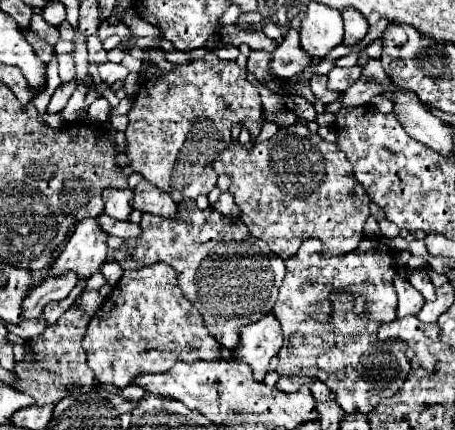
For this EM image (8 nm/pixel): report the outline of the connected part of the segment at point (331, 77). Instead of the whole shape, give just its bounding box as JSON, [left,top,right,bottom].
[328,66,362,92]

